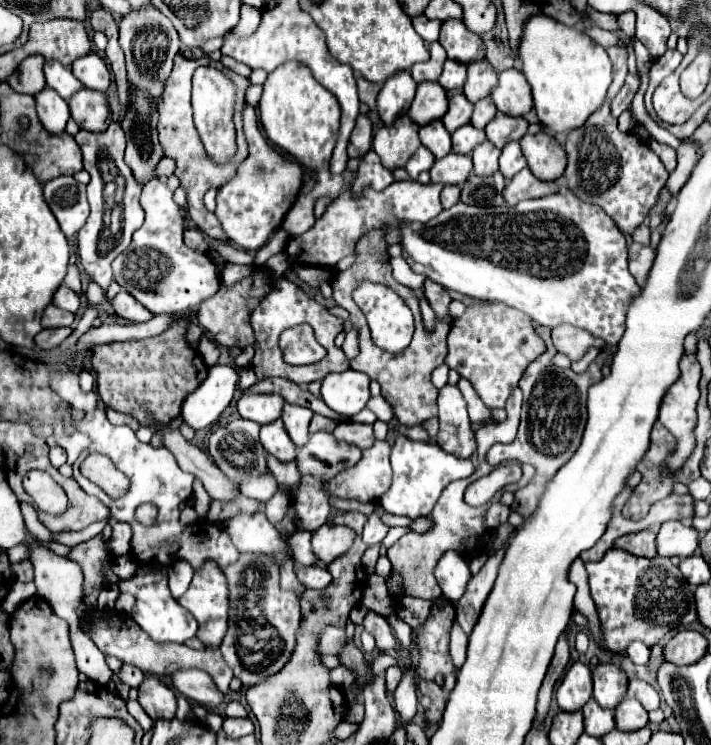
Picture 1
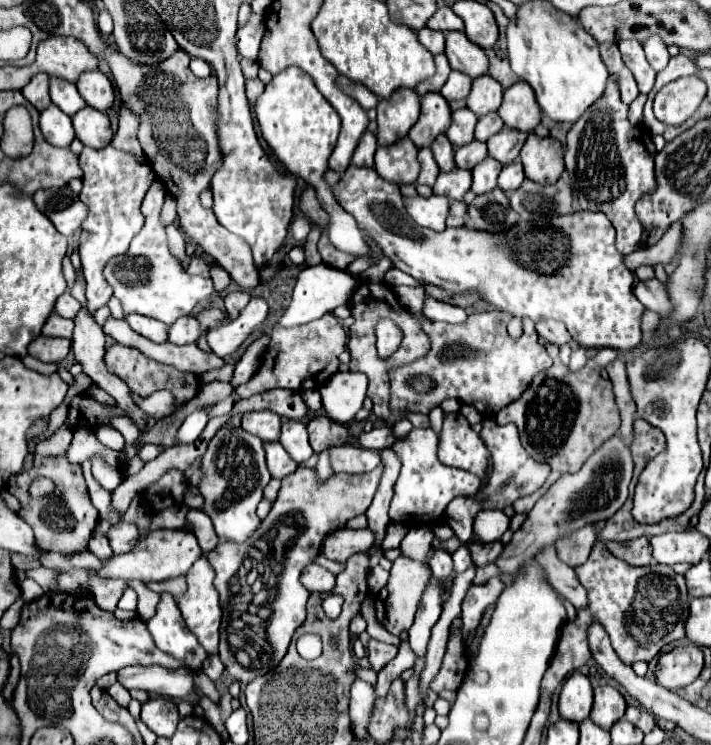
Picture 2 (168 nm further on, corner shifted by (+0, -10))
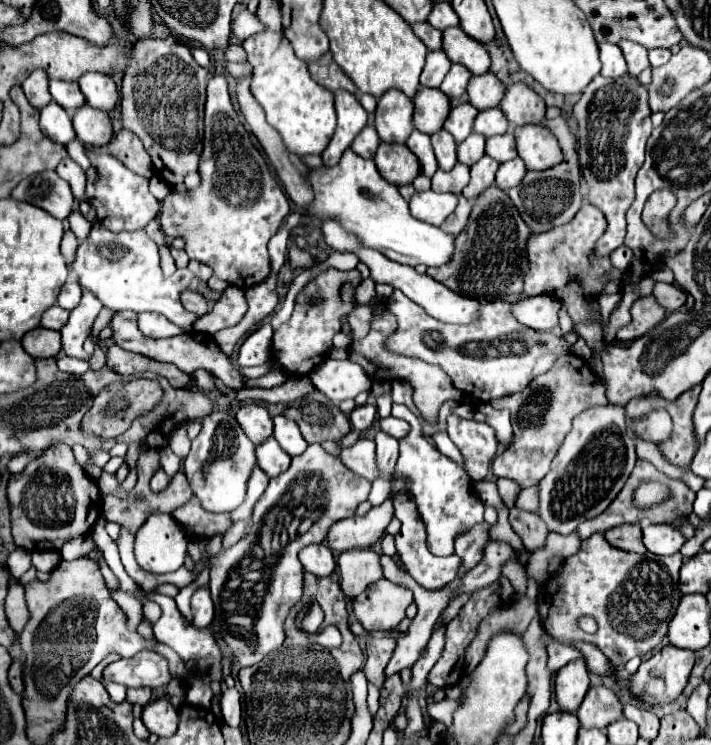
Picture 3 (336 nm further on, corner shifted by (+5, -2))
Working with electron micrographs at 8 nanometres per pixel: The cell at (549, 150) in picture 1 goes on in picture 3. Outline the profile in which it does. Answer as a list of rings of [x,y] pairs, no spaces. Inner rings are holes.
[[[543,125],[515,127],[515,139],[519,157],[525,161],[527,169],[549,169],[563,159],[557,137]]]

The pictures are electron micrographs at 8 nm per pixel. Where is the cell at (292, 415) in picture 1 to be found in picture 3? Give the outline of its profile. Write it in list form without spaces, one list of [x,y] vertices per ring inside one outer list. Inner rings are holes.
[[[277,415],[275,419],[275,439],[279,441],[279,445],[291,455],[297,457],[307,449],[307,441],[303,439],[297,423],[285,415]]]

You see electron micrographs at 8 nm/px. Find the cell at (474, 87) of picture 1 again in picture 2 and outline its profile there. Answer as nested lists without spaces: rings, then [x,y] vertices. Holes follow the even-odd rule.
[[[482,75],[472,81],[472,91],[466,99],[466,107],[472,109],[478,117],[482,117],[486,113],[498,111],[498,107],[502,105],[502,95],[502,85],[490,75]]]

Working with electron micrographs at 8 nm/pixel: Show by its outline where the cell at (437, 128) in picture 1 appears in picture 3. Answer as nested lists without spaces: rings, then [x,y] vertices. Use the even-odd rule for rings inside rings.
[[[445,129],[437,131],[431,135],[431,143],[435,149],[435,157],[439,161],[439,167],[445,171],[451,171],[453,165],[457,163],[457,155],[455,155],[455,139],[453,135],[449,135]]]

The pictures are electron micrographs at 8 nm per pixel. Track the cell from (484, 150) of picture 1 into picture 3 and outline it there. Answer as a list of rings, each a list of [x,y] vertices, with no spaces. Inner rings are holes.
[[[483,155],[477,163],[471,165],[471,181],[469,185],[463,189],[463,195],[473,201],[481,191],[485,191],[487,187],[493,185],[495,181],[495,171],[497,171],[499,163],[489,157],[489,155]]]

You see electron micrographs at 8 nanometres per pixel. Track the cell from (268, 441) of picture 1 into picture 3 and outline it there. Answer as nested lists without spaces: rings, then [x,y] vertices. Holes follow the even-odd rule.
[[[269,437],[261,445],[257,445],[257,465],[269,475],[281,475],[289,469],[291,457],[281,449],[281,445],[275,441],[275,437]]]

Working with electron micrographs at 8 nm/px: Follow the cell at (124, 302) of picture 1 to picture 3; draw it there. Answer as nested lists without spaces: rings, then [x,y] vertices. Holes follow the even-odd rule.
[[[139,313],[139,329],[145,337],[173,337],[173,335],[179,335],[183,333],[181,327],[169,323],[169,319],[165,319],[163,315],[157,315],[157,313]]]

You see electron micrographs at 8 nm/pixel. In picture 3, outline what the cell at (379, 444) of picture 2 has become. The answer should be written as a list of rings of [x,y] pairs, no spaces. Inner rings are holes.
[[[385,417],[385,419],[379,419],[379,429],[387,435],[393,435],[395,439],[403,439],[407,433],[409,433],[409,423],[405,423],[403,419],[397,419],[397,417]]]

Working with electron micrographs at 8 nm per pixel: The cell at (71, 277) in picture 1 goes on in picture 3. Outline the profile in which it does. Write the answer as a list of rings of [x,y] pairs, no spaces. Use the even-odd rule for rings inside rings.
[[[67,231],[67,233],[63,235],[63,241],[61,241],[61,255],[65,257],[65,263],[67,263],[69,267],[71,267],[73,259],[75,259],[77,245],[79,245],[79,241],[75,239],[75,235],[73,235],[71,231]]]

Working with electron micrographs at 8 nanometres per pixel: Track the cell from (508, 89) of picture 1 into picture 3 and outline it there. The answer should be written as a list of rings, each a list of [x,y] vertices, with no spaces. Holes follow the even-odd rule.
[[[525,83],[509,85],[505,91],[505,97],[499,103],[499,109],[505,113],[511,125],[541,123],[545,115],[543,99]]]

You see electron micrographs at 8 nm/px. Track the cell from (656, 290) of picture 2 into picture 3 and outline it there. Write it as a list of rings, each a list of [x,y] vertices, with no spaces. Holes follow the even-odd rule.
[[[655,283],[651,295],[653,295],[655,301],[657,301],[663,309],[667,309],[669,313],[673,313],[673,311],[677,311],[679,307],[683,307],[683,303],[685,303],[685,299],[687,299],[687,295],[685,295],[683,289],[679,289],[677,285],[669,285],[669,283]]]

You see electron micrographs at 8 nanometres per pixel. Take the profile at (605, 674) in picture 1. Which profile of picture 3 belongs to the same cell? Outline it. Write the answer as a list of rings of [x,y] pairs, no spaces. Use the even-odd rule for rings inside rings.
[[[599,685],[599,687],[591,687],[581,703],[581,707],[575,711],[575,715],[579,717],[583,727],[597,727],[597,729],[605,729],[609,723],[613,723],[615,719],[619,719],[621,713],[621,703],[617,699],[617,695]]]

